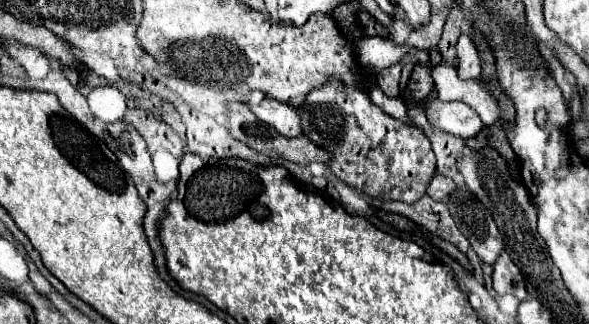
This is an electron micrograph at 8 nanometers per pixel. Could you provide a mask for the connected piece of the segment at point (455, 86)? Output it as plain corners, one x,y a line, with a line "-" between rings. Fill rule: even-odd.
440,63
430,67
430,75
434,75
436,99
442,101
462,101
470,105
484,125
496,125
500,121
500,111
494,97
480,87
478,81
462,81
456,75
456,67
450,63

